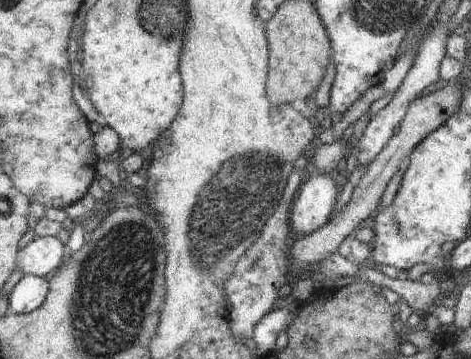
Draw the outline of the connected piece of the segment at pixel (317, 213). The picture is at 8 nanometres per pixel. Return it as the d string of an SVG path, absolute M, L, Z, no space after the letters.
M315 170L307 173L289 213L292 240L310 235L329 223L336 212L334 206L338 201L337 186L339 183L331 178L330 173L319 173Z

